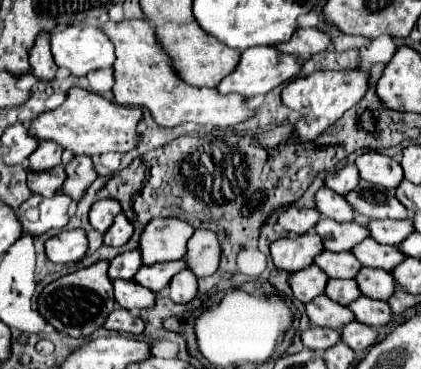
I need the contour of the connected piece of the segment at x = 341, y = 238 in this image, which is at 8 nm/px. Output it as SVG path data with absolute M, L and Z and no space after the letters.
M323 217L317 223L315 233L321 235L327 251L351 251L357 243L361 243L363 239L369 237L369 229L357 225L355 221L337 223L337 221L327 219L327 217Z

